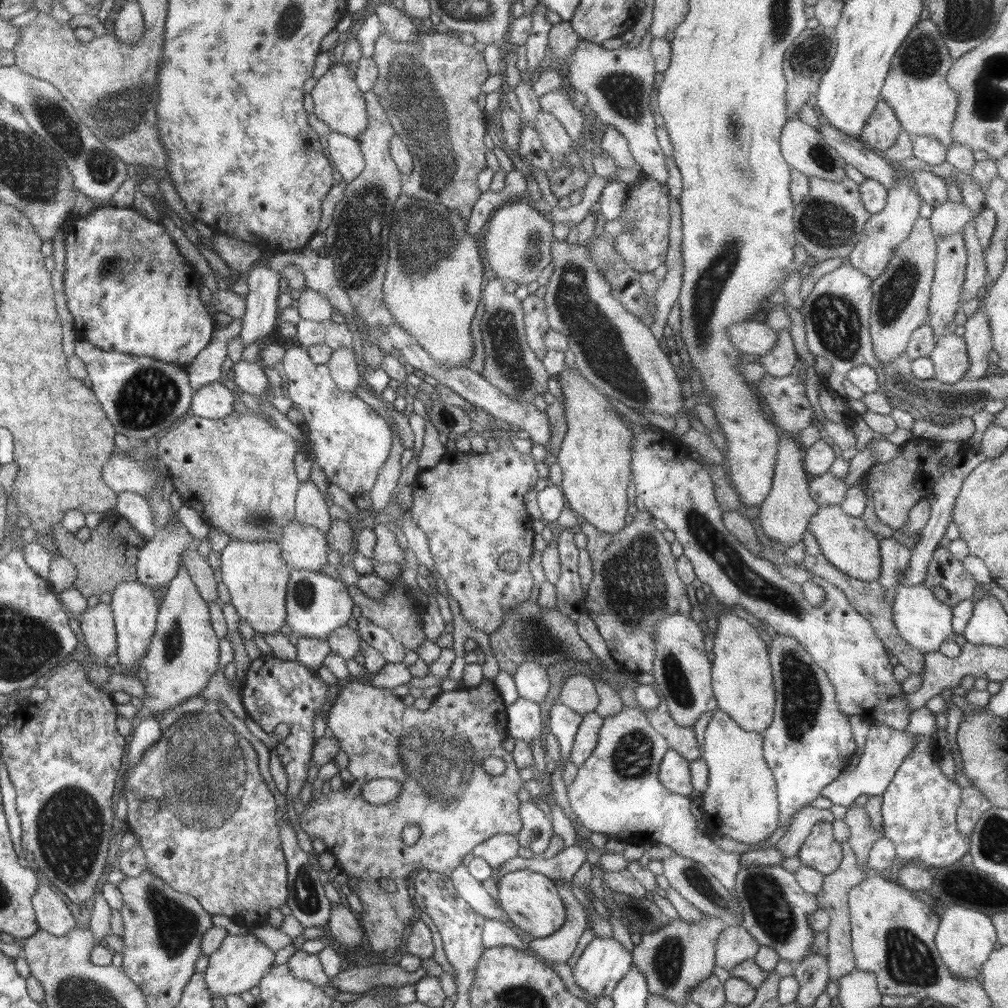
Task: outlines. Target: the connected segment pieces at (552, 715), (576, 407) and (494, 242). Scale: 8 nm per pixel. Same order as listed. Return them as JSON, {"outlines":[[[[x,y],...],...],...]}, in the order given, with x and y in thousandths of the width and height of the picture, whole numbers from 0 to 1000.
{"outlines":[[[[556,696],[549,698],[545,705],[545,723],[552,730],[552,734],[556,739],[557,767],[560,766],[565,751],[567,739],[577,713],[578,709],[569,706],[569,704]]],[[[563,363],[555,371],[555,382],[558,388],[558,393],[556,394],[559,397],[560,402],[560,411],[563,421],[563,430],[560,432],[557,445],[553,451],[553,458],[559,466],[559,477],[556,482],[557,487],[560,489],[562,496],[563,496],[564,503],[570,508],[571,511],[577,512],[581,515],[581,518],[585,522],[589,522],[593,528],[599,528],[599,530],[611,530],[619,524],[621,520],[621,510],[623,510],[623,492],[621,491],[621,486],[626,480],[626,470],[627,470],[627,449],[628,449],[628,429],[626,425],[614,414],[612,406],[610,403],[603,398],[600,392],[598,392],[586,379],[583,379],[579,373],[575,371],[575,368],[571,363],[566,366]]],[[[523,197],[498,202],[485,215],[480,240],[482,265],[500,279],[510,278],[514,283],[530,280],[549,259],[548,225],[549,222]]]]}

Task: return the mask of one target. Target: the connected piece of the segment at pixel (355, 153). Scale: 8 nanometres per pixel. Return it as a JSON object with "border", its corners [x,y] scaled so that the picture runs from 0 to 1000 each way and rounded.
{"border":[[[328,130],[323,134],[322,151],[329,158],[331,168],[339,174],[344,183],[361,169],[362,159],[353,138]]]}

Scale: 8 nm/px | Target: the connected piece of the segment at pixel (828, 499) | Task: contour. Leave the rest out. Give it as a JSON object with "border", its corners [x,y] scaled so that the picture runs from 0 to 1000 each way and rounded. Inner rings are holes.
{"border":[[[823,467],[813,472],[805,472],[803,489],[813,502],[818,500],[831,500],[837,496],[841,482],[836,475],[827,472]]]}

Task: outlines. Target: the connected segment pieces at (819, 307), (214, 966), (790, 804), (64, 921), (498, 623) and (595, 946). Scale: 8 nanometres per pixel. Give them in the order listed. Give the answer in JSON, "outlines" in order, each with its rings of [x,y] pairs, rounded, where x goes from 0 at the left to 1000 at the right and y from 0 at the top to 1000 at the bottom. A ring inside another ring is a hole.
{"outlines":[[[[841,260],[837,261],[810,280],[807,289],[797,297],[794,308],[802,347],[808,354],[814,353],[823,359],[825,369],[820,374],[822,383],[835,394],[838,391],[836,379],[846,363],[860,361],[867,366],[873,362],[866,348],[862,327],[864,298],[867,294],[864,279],[860,272]]],[[[225,927],[221,936],[207,947],[207,955],[202,965],[207,984],[212,988],[222,989],[225,986],[238,987],[256,977],[272,955],[272,946],[254,929]]],[[[771,627],[771,629],[770,633],[766,634],[766,638],[761,640],[765,669],[769,679],[769,703],[764,720],[757,726],[757,749],[759,750],[762,762],[767,766],[771,776],[773,820],[780,820],[784,817],[782,815],[784,815],[784,810],[788,810],[788,806],[792,806],[792,804],[802,798],[802,796],[812,792],[812,790],[814,789],[814,782],[821,780],[835,765],[840,763],[850,744],[850,740],[847,735],[847,729],[845,729],[845,723],[843,723],[843,717],[841,717],[842,709],[833,706],[829,696],[828,685],[823,674],[821,674],[821,670],[817,668],[817,665],[813,664],[813,661],[810,660],[810,657],[806,656],[806,651],[800,647],[799,643],[796,643],[796,640],[790,633],[782,631],[781,629],[773,629],[773,627]]],[[[39,877],[37,886],[31,892],[40,922],[54,929],[63,929],[74,920],[69,902],[50,879]]],[[[495,432],[494,437],[496,445],[488,449],[442,447],[433,462],[414,468],[410,500],[406,505],[411,519],[425,533],[433,567],[442,578],[446,592],[453,598],[460,613],[482,629],[492,627],[499,620],[500,611],[526,592],[529,581],[525,558],[530,546],[531,528],[519,494],[535,475],[532,458],[527,449],[514,448],[507,437],[498,436]],[[504,547],[512,548],[516,553],[512,567],[500,567],[494,563],[494,555]]],[[[609,928],[589,931],[573,950],[571,957],[566,959],[571,976],[583,987],[588,989],[606,988],[609,979],[618,971],[628,955],[625,938],[614,935]]]]}

